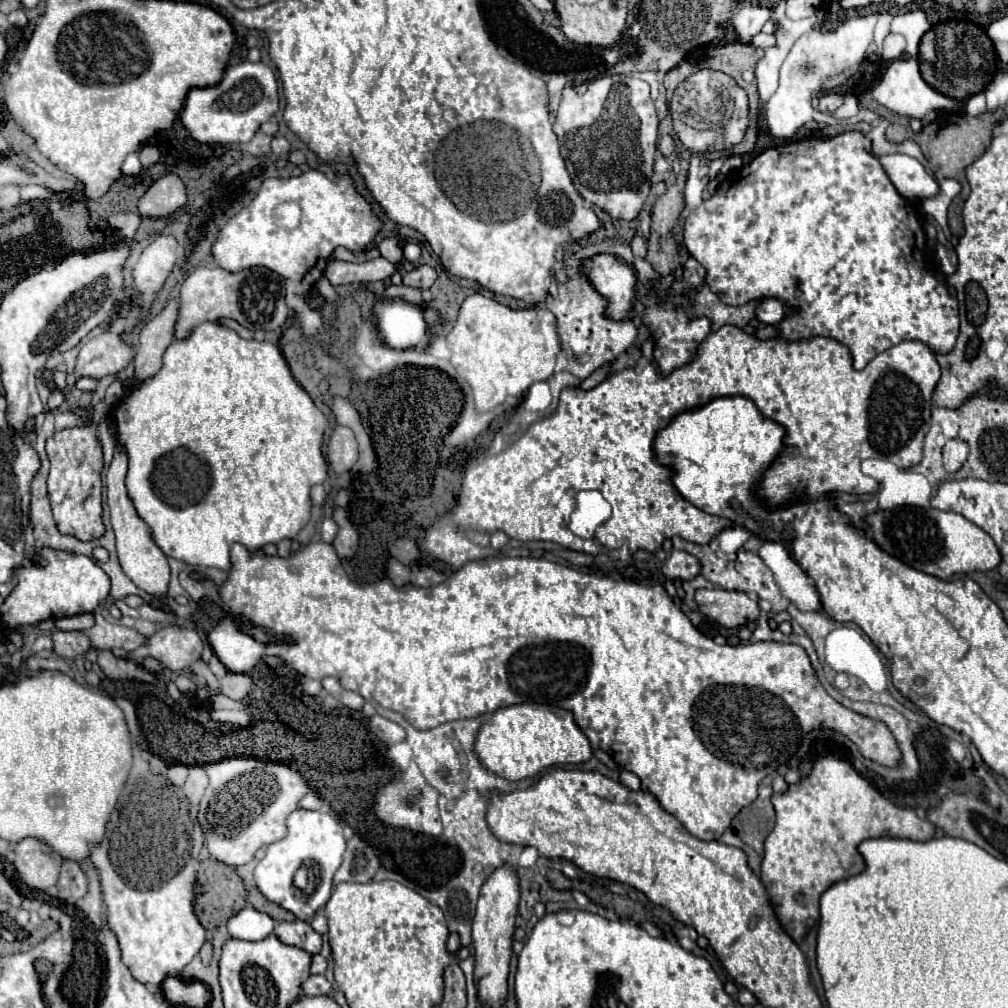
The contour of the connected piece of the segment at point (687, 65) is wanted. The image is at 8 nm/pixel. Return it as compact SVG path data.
M736 41L736 43L730 43L730 45L704 47L704 49L698 49L696 53L692 53L692 55L688 55L680 65L676 65L676 67L674 67L672 71L668 71L666 77L664 77L664 87L666 87L666 91L668 91L668 97L672 97L676 85L678 85L682 79L686 79L688 75L692 75L692 67L708 67L708 69L724 71L724 73L728 73L732 79L736 79L736 83L748 93L748 97L750 97L750 127L748 127L748 131L746 131L744 141L742 141L740 145L736 145L734 149L730 149L730 151L714 153L714 157L728 157L728 155L732 155L732 153L738 153L738 155L750 153L750 151L754 149L754 145L756 145L756 137L758 137L758 89L756 89L754 67L756 67L758 59L762 59L762 55L764 55L764 51L762 51L760 47L746 45L746 43L738 43L738 41Z

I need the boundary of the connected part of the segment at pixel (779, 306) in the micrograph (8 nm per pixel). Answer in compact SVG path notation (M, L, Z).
M764 299L756 305L756 319L768 325L776 325L788 315L788 307L778 299Z

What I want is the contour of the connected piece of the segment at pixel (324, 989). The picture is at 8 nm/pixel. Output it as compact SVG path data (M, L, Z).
M310 975L302 985L304 995L314 997L314 995L328 995L330 993L330 983L326 981L324 975Z

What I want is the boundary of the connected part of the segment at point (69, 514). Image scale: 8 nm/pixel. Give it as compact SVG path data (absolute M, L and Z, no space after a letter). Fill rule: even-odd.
M96 425L82 429L62 429L46 439L46 453L50 459L48 497L54 511L58 531L80 541L92 541L104 535L102 505L100 505L100 471L102 449L96 437Z

